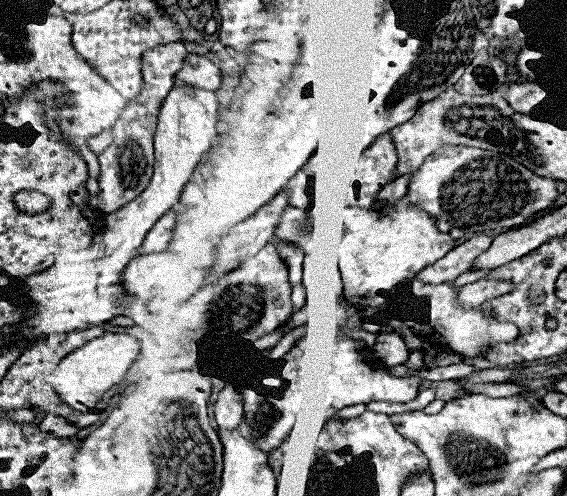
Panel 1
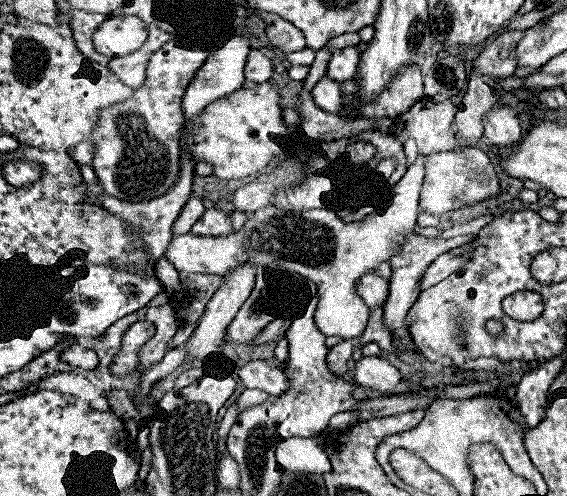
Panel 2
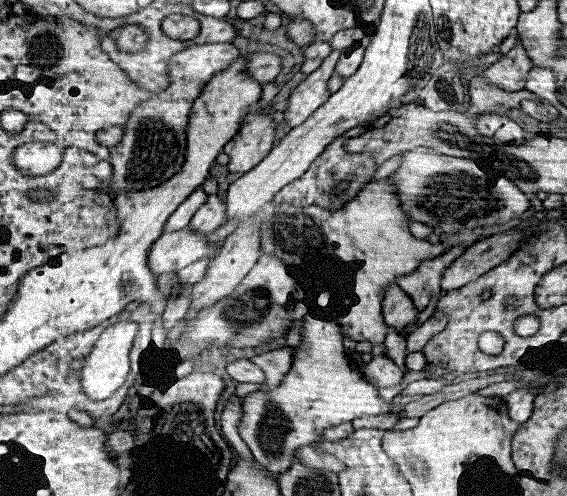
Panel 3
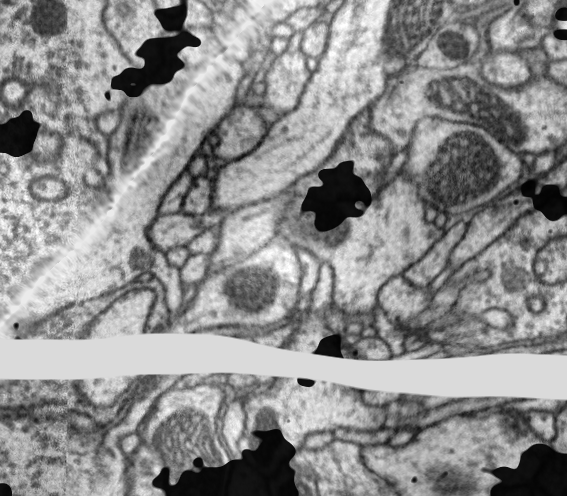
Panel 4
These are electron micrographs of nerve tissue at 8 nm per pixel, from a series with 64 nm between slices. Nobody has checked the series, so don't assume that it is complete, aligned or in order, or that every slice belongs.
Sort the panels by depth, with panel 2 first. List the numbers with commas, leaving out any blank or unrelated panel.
2, 3, 4, 1

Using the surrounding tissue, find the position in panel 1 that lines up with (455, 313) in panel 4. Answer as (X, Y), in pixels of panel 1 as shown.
(472, 323)

